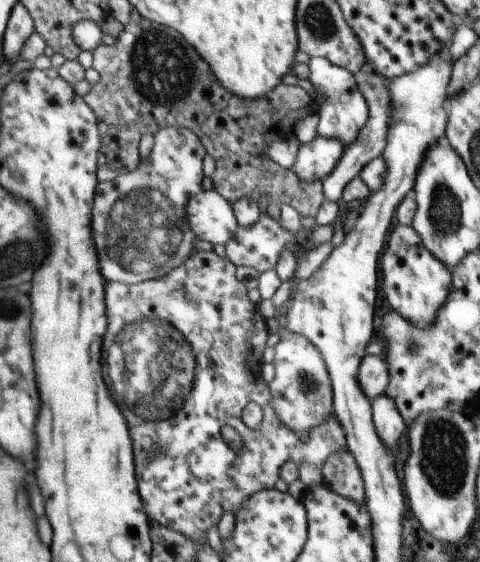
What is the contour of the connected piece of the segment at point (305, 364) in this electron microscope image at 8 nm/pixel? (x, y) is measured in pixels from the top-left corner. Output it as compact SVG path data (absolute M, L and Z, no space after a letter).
M280 329L277 346L275 347L275 376L268 385L276 416L286 424L303 442L308 442L308 434L312 428L324 424L333 414L333 398L330 376L326 372L322 354L308 338L294 334L290 330Z

